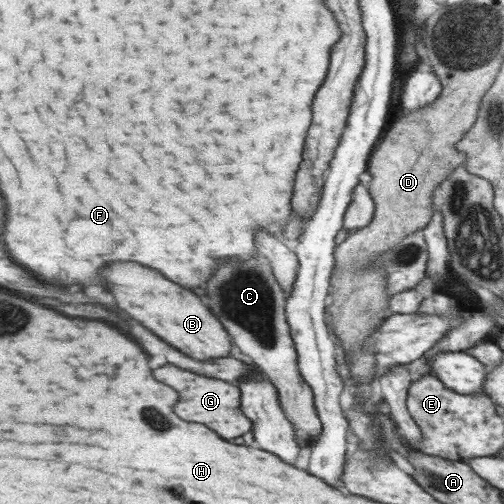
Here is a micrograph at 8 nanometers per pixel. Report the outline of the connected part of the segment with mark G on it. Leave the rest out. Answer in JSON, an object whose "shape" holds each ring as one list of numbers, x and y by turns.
{"shape":[[173,364,157,368,153,374,157,376,157,380,169,384,171,388,175,388,179,392,179,402,175,404,175,412,183,420,206,424,225,440,239,438,239,436,253,430,253,420,249,420,249,417,245,416,245,412,241,409,242,390,239,385,205,378,205,376,193,374,189,370,173,366]]}

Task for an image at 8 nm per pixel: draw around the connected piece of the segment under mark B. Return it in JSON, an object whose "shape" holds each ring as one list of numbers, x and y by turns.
{"shape":[[113,264,113,268,109,268,105,276,109,276,109,284,115,298,119,298,119,306,161,340,169,342,173,348,195,360,231,356,234,343,232,336,220,318,203,304,203,300,195,292,185,290,183,286,167,280,161,272,145,268,141,264]]}

